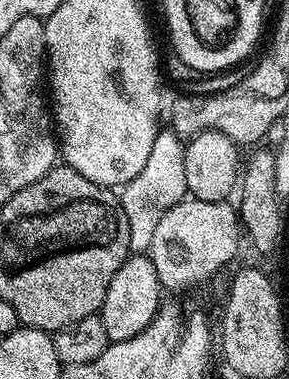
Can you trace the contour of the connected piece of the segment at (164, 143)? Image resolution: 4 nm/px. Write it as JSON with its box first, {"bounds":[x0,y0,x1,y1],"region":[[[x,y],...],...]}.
{"bounds":[120,130,188,253],"region":[[[161,130],[154,138],[145,168],[138,176],[120,189],[120,202],[129,220],[130,248],[132,253],[146,253],[152,244],[154,229],[160,217],[169,208],[182,202],[188,195],[185,184],[184,152],[186,145],[175,133]]]}

